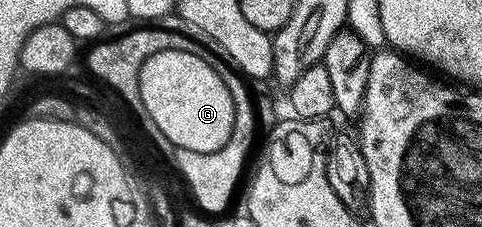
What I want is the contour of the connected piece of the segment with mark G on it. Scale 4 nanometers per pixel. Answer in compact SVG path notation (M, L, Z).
M183 51L150 55L138 74L138 96L174 149L212 153L225 145L234 128L232 97L220 81L220 73L200 55Z

